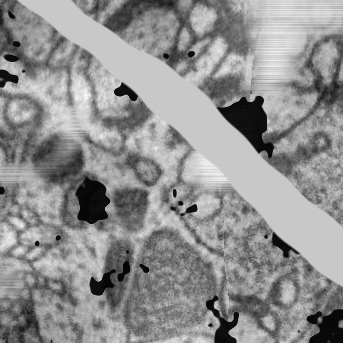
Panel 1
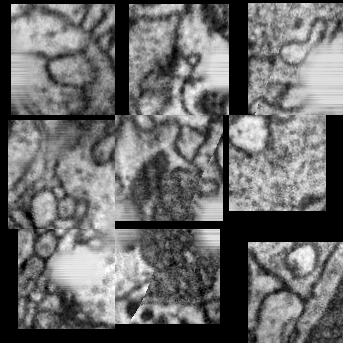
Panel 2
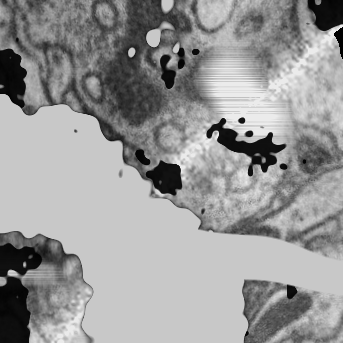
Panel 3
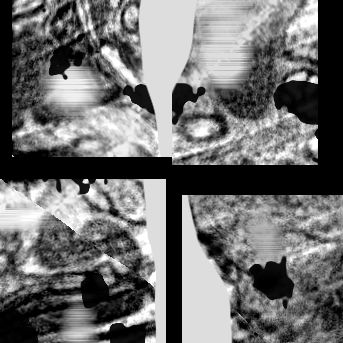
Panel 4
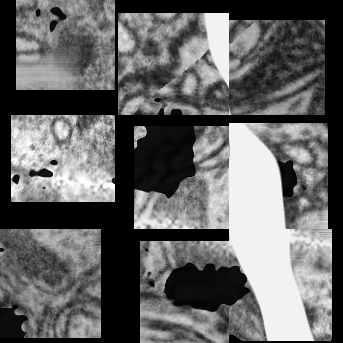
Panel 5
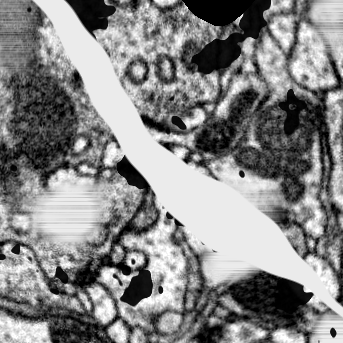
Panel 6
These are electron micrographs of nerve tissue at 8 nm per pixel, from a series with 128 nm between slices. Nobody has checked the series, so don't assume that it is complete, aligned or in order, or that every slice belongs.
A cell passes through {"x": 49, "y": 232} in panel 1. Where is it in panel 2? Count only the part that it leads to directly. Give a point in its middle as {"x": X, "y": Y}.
{"x": 64, "y": 210}

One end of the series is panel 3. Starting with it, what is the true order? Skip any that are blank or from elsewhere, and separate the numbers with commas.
3, 6, 4, 5, 2, 1

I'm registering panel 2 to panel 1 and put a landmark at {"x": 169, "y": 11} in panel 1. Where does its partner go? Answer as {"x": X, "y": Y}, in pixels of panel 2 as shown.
{"x": 182, "y": 8}

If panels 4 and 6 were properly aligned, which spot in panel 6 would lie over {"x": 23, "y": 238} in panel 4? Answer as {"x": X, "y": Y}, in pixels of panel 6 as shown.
{"x": 170, "y": 317}

